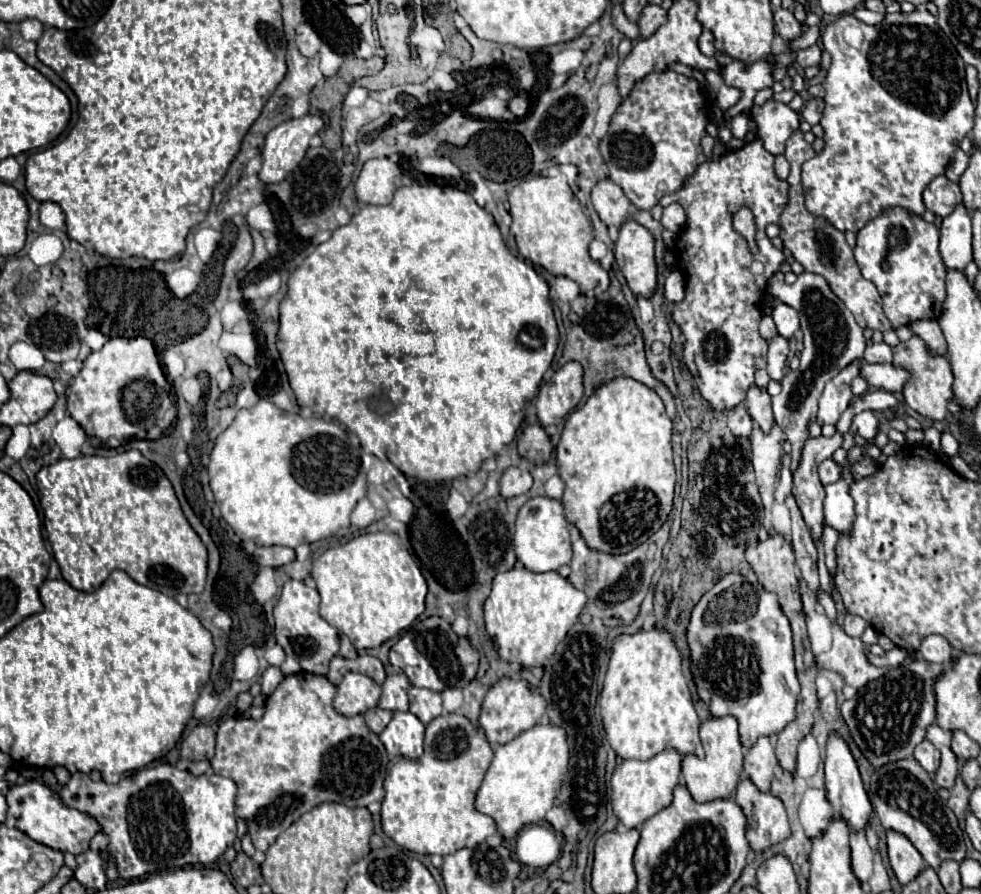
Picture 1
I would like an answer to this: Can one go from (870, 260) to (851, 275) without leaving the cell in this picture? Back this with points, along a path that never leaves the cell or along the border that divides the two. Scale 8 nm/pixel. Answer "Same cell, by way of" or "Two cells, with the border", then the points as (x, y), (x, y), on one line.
Two cells, with the border (854, 249), (854, 257), (861, 269), (861, 274), (867, 280), (871, 280), (879, 291), (883, 312), (889, 319), (892, 329)

